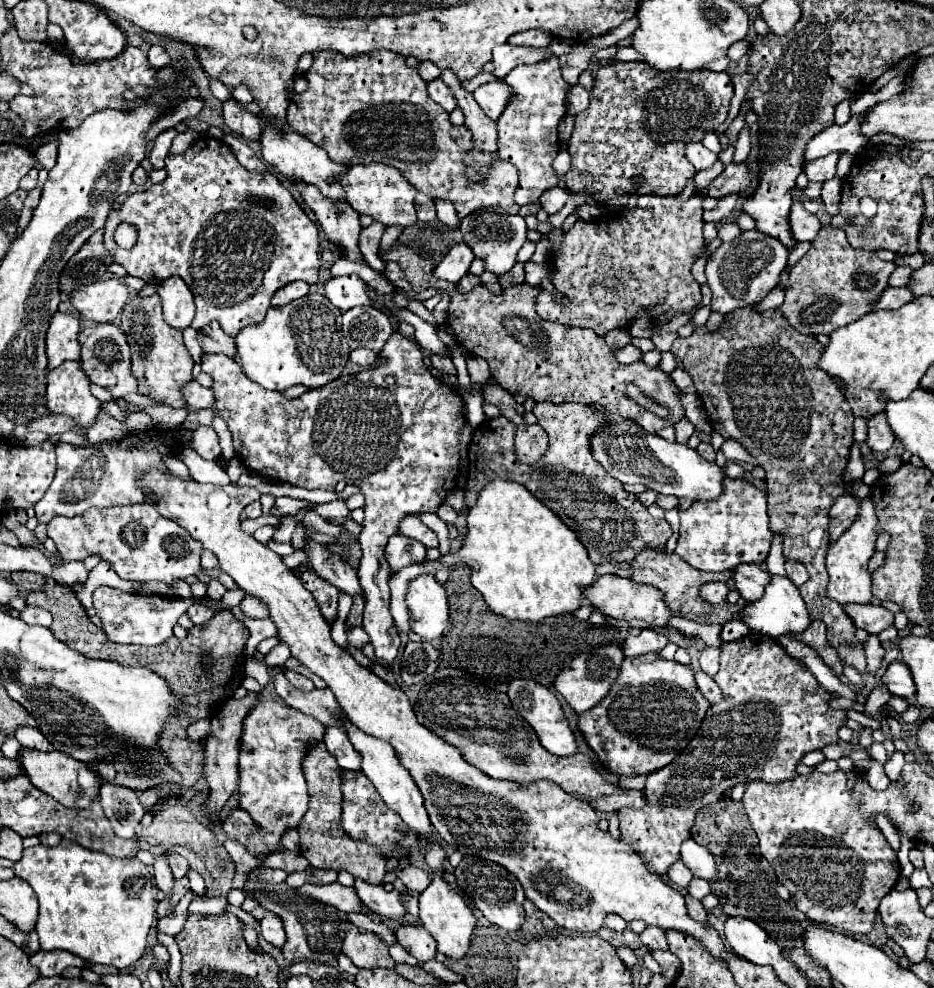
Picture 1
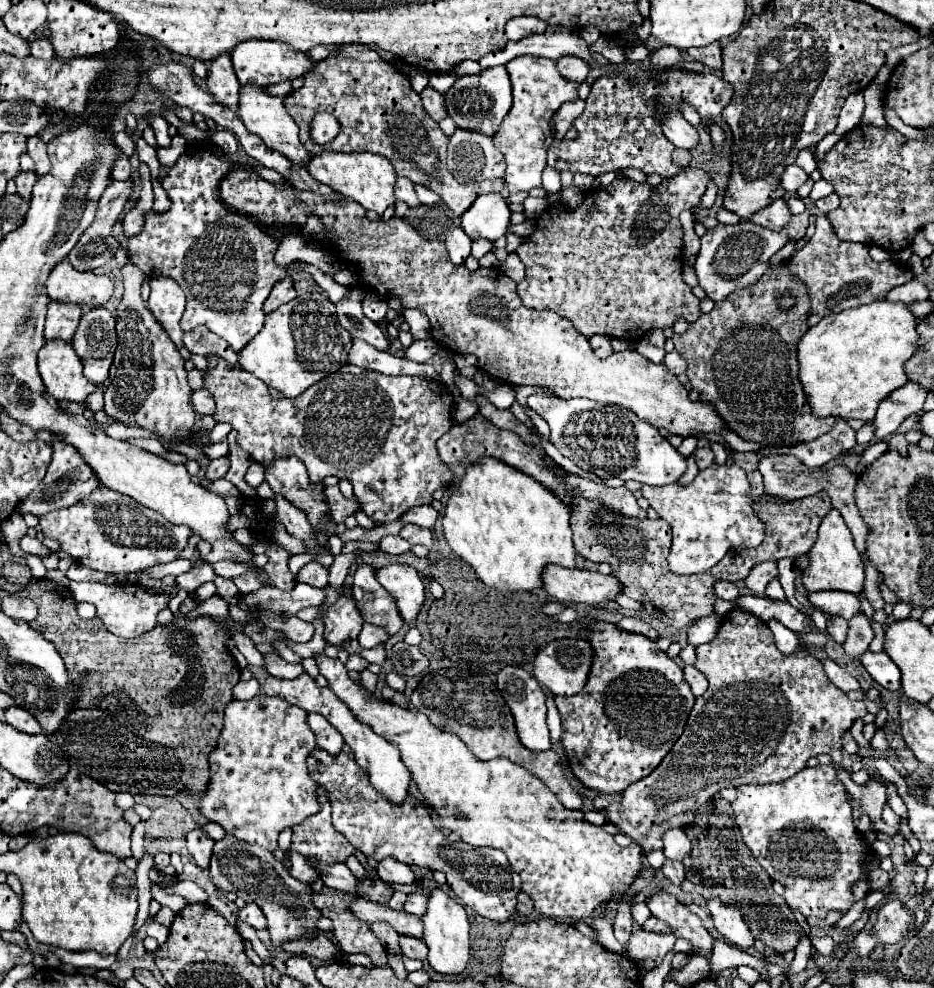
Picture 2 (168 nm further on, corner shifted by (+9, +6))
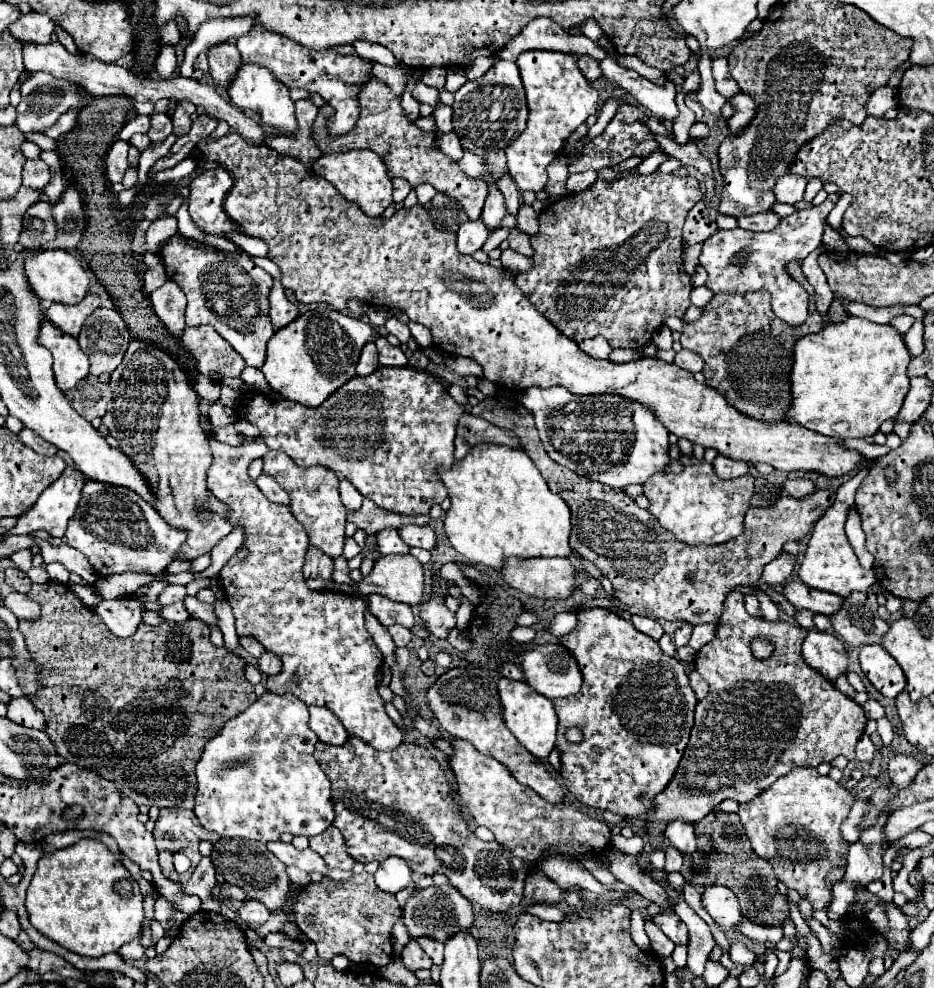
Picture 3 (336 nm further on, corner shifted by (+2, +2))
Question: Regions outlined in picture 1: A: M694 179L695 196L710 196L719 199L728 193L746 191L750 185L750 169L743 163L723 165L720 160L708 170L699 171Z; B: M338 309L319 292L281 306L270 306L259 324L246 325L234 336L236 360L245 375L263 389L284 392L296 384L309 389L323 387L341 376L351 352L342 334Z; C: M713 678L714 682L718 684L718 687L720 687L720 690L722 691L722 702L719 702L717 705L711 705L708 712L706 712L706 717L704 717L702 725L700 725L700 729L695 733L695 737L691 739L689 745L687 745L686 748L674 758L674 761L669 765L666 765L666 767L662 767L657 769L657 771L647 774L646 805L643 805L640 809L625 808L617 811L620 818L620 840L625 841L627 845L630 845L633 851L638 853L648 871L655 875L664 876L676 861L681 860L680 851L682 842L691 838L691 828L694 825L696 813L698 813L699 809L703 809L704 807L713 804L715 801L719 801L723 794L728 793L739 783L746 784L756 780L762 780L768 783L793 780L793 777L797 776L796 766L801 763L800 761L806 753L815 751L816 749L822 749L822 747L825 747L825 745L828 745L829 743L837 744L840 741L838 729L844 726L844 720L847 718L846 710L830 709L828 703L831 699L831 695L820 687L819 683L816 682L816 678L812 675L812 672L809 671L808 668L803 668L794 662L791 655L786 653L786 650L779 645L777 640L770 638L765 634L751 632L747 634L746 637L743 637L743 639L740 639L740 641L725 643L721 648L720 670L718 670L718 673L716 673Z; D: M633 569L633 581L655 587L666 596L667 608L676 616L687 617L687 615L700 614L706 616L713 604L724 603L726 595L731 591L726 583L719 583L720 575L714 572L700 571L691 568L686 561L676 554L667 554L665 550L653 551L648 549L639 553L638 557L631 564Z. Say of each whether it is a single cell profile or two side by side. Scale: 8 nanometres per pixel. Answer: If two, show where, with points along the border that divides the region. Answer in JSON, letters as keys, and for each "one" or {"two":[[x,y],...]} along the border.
{"A":{"two":[[725,166],[700,192],[701,194]]},"B":"one","C":"one","D":{"two":[[717,581],[705,582],[698,589],[700,596],[711,605]]}}

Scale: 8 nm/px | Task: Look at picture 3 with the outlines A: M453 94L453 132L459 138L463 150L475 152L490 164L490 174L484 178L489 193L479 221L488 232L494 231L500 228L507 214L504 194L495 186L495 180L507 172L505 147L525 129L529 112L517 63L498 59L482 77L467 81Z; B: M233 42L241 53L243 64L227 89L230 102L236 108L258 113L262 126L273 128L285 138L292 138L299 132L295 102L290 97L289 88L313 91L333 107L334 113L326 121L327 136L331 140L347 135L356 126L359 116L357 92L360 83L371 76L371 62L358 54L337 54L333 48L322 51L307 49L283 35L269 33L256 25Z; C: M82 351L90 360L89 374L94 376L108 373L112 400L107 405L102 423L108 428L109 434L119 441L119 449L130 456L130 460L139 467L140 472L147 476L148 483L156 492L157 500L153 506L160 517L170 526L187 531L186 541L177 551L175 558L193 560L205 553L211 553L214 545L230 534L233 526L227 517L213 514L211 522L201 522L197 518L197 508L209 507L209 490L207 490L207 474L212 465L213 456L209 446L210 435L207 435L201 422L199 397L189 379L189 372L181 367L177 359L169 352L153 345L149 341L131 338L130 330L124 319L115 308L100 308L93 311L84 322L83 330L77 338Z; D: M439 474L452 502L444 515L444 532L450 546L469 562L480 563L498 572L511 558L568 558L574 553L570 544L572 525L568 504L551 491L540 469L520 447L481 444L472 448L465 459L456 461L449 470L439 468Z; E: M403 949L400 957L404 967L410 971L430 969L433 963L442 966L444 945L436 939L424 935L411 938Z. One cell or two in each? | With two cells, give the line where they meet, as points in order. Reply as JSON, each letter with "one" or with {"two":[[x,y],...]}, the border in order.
{"A":"one","B":{"two":[[243,63],[264,66],[288,88]]},"C":{"two":[[131,338],[119,365],[111,374]]},"D":"one","E":{"two":[[414,938],[413,940],[433,962]]}}

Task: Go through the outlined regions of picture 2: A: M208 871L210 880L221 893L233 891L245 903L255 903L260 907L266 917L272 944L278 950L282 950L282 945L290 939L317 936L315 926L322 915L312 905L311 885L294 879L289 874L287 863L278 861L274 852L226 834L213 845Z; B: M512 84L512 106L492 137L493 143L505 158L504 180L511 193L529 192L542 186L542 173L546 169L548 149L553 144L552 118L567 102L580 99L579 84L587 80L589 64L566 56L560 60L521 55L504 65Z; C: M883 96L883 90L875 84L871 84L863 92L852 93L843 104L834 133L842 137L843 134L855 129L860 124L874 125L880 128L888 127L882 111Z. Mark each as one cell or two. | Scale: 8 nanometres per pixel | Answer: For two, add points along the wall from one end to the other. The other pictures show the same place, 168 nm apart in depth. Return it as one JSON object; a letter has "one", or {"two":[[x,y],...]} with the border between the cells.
{"A":"one","B":{"two":[[557,60],[556,66],[559,72],[569,80],[579,83]]},"C":{"two":[[862,92],[864,101],[864,109],[860,119],[862,123]]}}

